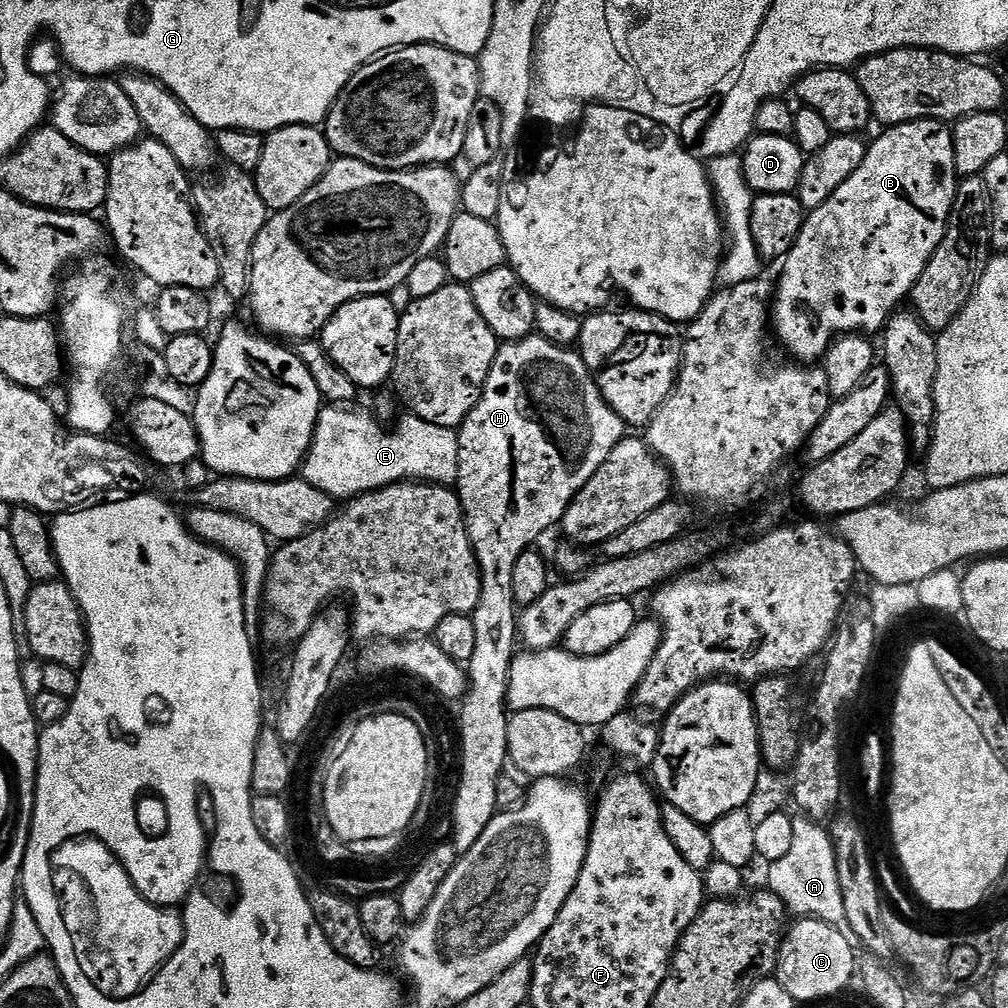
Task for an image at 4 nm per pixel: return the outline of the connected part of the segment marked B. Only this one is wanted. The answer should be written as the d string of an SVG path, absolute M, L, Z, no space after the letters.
M912 120L909 124L893 124L885 127L883 131L884 133L876 141L871 141L868 144L868 153L862 162L862 166L858 166L858 170L854 170L854 174L850 174L850 178L846 178L846 182L842 182L842 186L838 186L838 190L834 190L830 199L822 202L822 206L811 209L807 213L794 246L782 261L784 269L780 272L780 284L778 280L774 288L774 299L770 305L770 324L774 329L775 339L777 336L784 343L784 348L792 355L789 357L793 361L823 361L828 349L841 336L873 334L872 332L883 333L893 312L903 305L900 304L903 300L905 303L911 297L912 287L918 282L918 278L922 278L922 270L926 270L934 250L938 250L938 242L942 242L942 238L948 229L948 219L952 213L952 203L956 197L956 185L958 183L958 175L955 170L954 142L952 141L953 129L947 123L939 120Z

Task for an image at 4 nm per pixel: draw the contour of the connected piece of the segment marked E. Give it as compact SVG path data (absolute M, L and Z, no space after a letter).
M321 407L316 433L302 465L302 478L306 483L312 483L318 490L324 491L340 502L365 496L368 492L377 492L391 484L427 482L445 486L455 485L458 478L458 450L460 449L457 429L434 426L434 422L426 422L417 416L404 414L404 417L401 415L395 421L396 429L387 432L384 429L387 427L369 409L368 413L366 409L356 407Z

